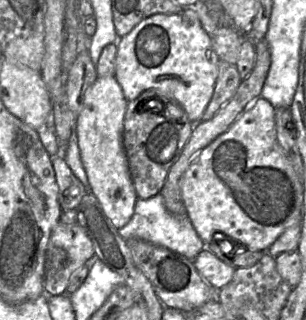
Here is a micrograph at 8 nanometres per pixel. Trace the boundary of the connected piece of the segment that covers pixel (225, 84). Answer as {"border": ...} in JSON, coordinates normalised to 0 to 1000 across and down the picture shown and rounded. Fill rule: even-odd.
{"border":[[[719,188],[712,216],[716,225],[696,300],[657,378],[676,378],[703,363],[758,309],[791,253],[771,200],[752,200]]]}

